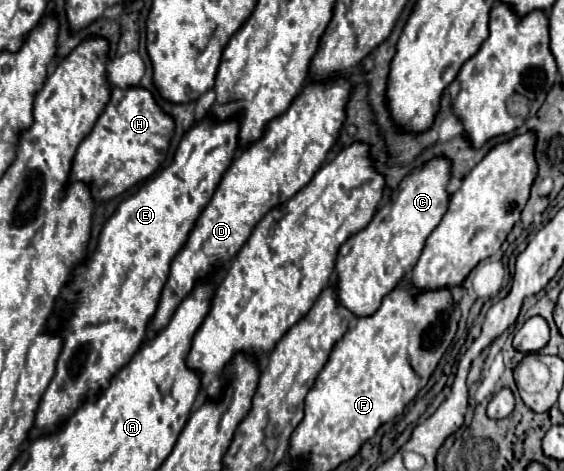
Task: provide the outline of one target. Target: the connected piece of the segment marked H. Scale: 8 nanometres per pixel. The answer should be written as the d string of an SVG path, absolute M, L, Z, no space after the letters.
M114 87L106 109L76 151L70 181L88 183L94 201L108 201L138 181L148 179L162 165L174 137L174 129L174 119L160 109L148 89Z

